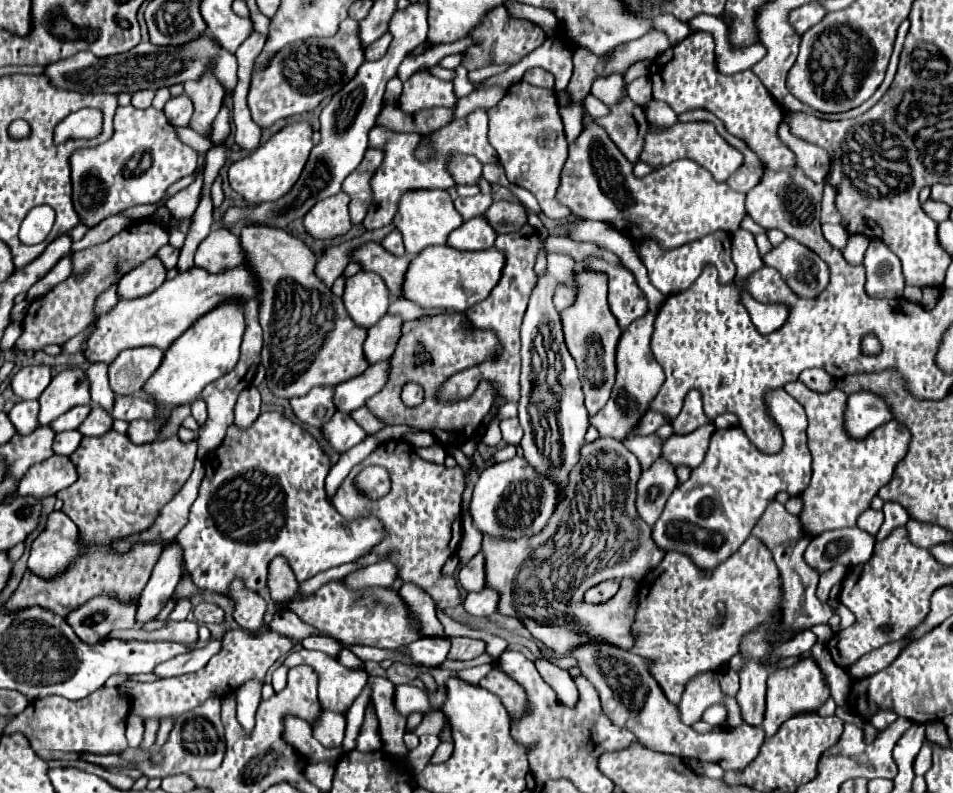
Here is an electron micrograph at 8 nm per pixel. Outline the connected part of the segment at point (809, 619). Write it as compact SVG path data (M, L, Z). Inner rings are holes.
M776 538L776 554L772 554L772 556L774 556L774 562L780 568L780 574L782 574L782 592L784 592L784 600L782 600L782 604L784 604L784 628L780 632L780 642L790 640L792 632L796 628L810 628L814 624L826 624L832 614L837 614L840 617L840 624L832 626L834 632L840 632L840 630L844 630L844 628L848 628L848 626L852 626L856 622L856 616L843 604L839 604L834 609L816 598L818 576L804 562L804 550L806 550L806 546L800 546L800 542L796 542L796 546L788 546L788 542L780 542L780 538Z

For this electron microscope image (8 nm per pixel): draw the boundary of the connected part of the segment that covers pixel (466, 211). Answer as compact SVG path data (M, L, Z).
M480 192L480 194L472 196L472 198L456 198L454 200L454 206L462 214L464 220L470 220L470 218L476 218L476 216L484 214L490 208L492 202L494 200L492 200L490 194L482 194Z

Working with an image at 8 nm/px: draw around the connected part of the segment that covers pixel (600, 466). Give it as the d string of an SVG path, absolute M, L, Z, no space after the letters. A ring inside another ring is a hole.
M598 438L582 446L580 460L568 474L564 500L538 534L518 540L504 540L488 534L484 536L482 552L486 556L486 586L500 590L498 612L520 618L532 636L538 638L556 656L570 654L576 646L590 640L606 640L626 650L630 650L636 642L636 636L632 636L634 618L600 618L600 610L592 610L584 604L584 592L610 578L640 580L650 570L654 570L666 554L654 544L652 526L642 522L634 508L634 490L638 478L640 464L636 456L614 438ZM528 558L536 560L532 570L528 570Z

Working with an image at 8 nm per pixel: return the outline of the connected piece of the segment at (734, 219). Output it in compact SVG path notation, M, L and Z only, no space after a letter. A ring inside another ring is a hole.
M596 122L588 124L570 144L558 200L578 218L610 222L632 242L654 236L664 248L682 246L716 230L732 234L738 230L746 214L744 194L732 190L726 182L716 182L712 174L696 162L676 160L668 166L656 168L644 178L636 178L632 164Z

